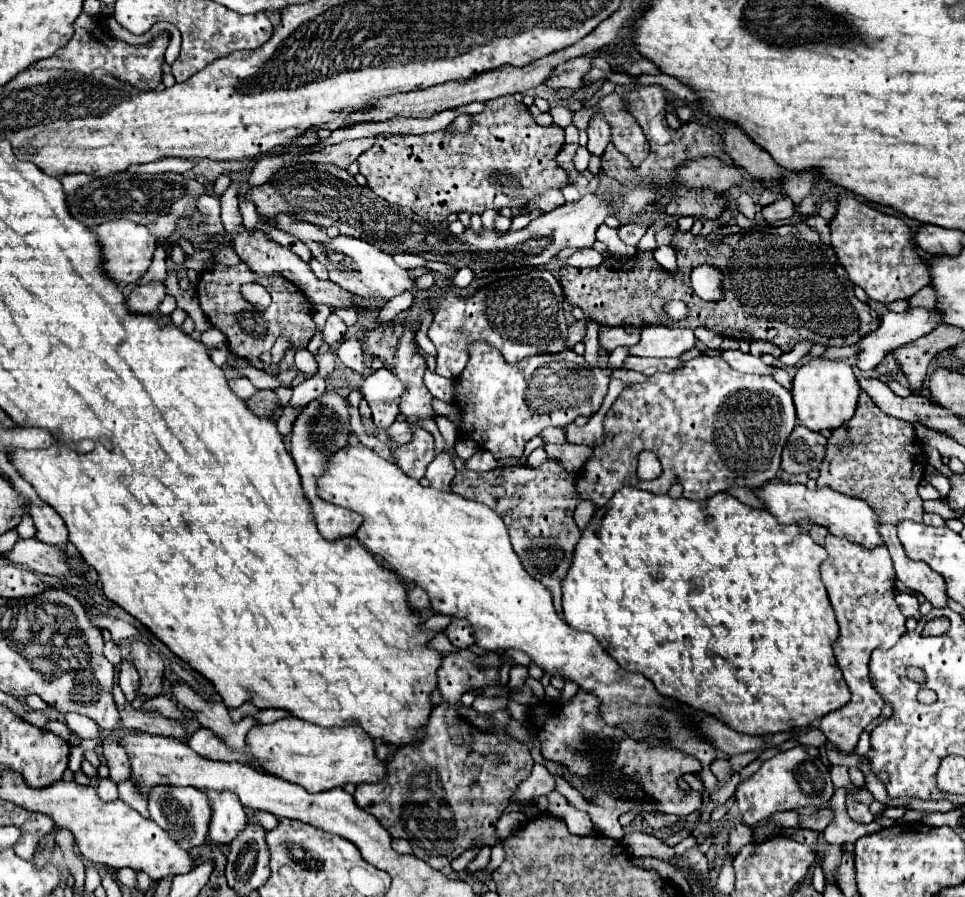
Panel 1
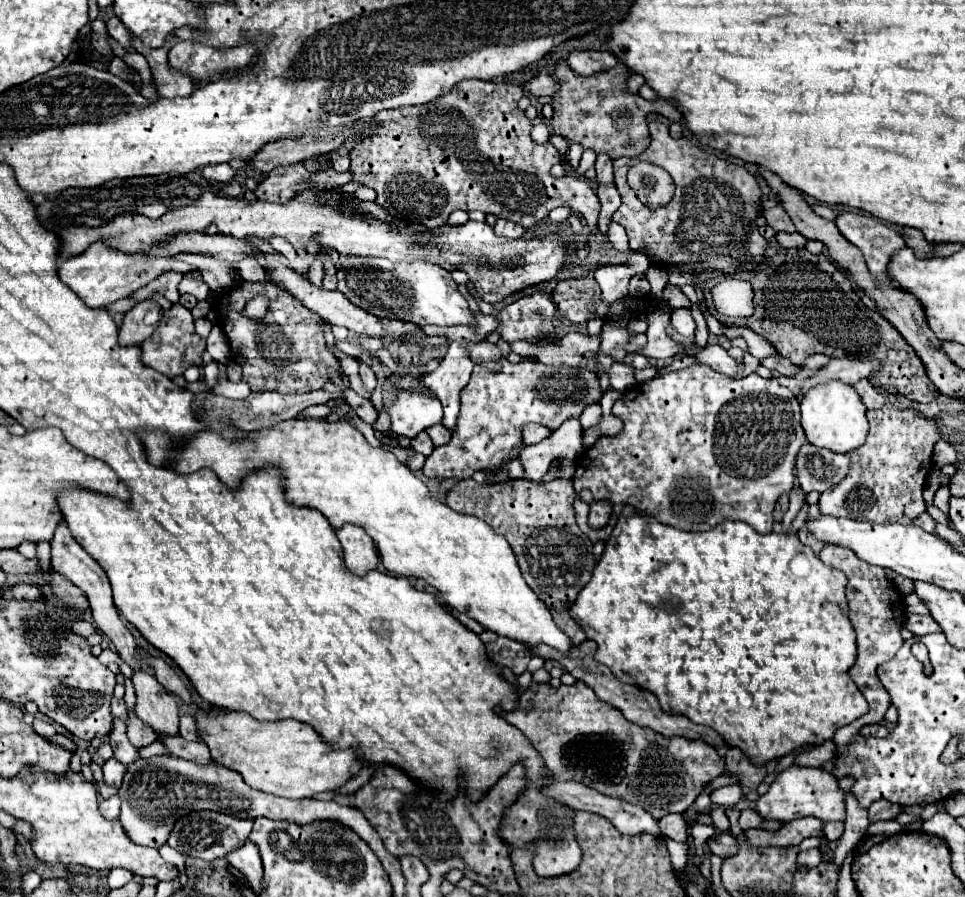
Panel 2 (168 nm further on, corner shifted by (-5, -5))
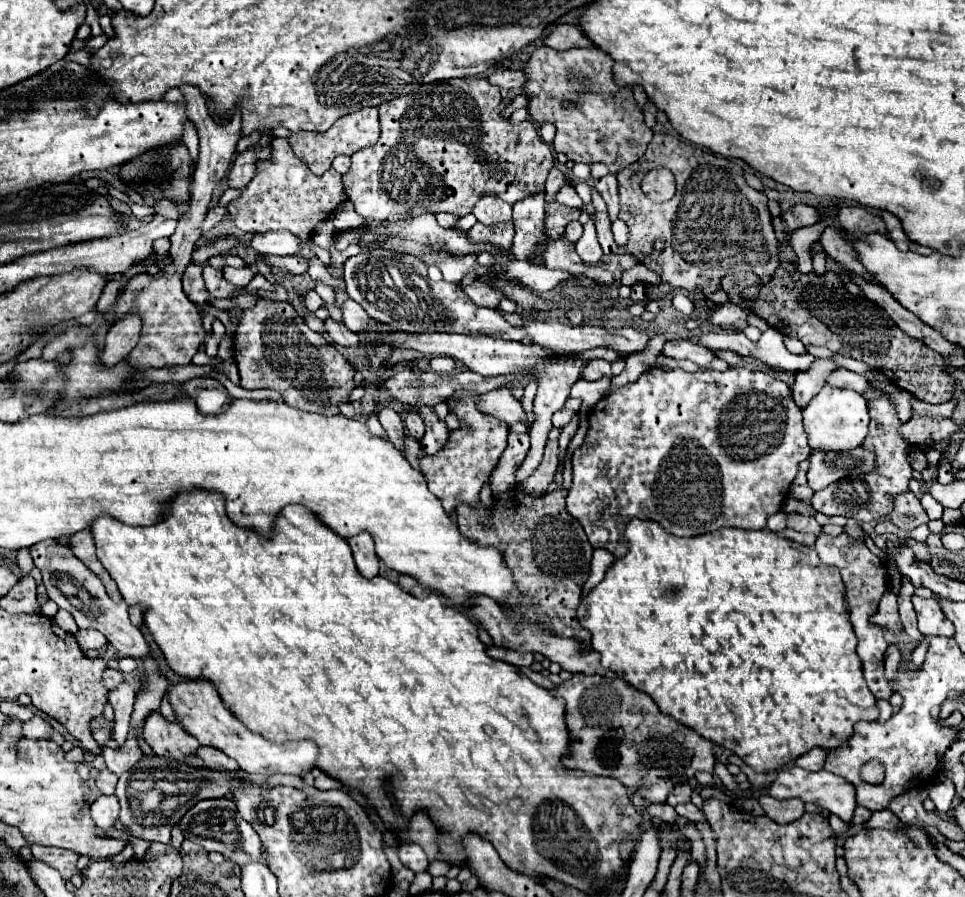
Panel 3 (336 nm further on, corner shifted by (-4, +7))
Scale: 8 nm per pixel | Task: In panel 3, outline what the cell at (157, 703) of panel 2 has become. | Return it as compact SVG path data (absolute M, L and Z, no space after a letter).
M159 712L147 718L143 728L143 738L157 756L165 756L177 762L187 762L187 758L195 756L195 752L201 746L177 722L163 720Z

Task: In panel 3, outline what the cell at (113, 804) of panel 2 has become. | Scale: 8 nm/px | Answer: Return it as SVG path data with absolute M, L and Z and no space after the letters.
M99 796L93 804L91 804L91 818L93 818L93 822L97 824L97 826L101 826L101 828L105 828L111 836L115 836L115 838L123 838L125 834L121 834L121 832L117 832L115 828L113 828L113 822L117 820L117 816L119 816L119 800L117 800L117 796Z

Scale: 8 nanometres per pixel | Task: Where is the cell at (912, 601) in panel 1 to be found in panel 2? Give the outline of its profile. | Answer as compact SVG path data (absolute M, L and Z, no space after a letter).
M908 614L904 620L904 626L914 634L914 636L924 636L930 632L938 632L940 626L932 616L920 616L920 614Z

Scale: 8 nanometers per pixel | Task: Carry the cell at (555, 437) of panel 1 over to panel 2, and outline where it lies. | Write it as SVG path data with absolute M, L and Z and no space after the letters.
M526 424L522 434L524 434L526 444L538 444L544 438L548 438L552 434L552 430L548 430L546 426L540 426L540 424Z

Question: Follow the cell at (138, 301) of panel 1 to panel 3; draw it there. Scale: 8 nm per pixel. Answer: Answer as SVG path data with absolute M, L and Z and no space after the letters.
M129 314L127 318L115 322L107 332L105 348L101 354L101 364L111 368L129 356L141 336L141 318L137 314Z

